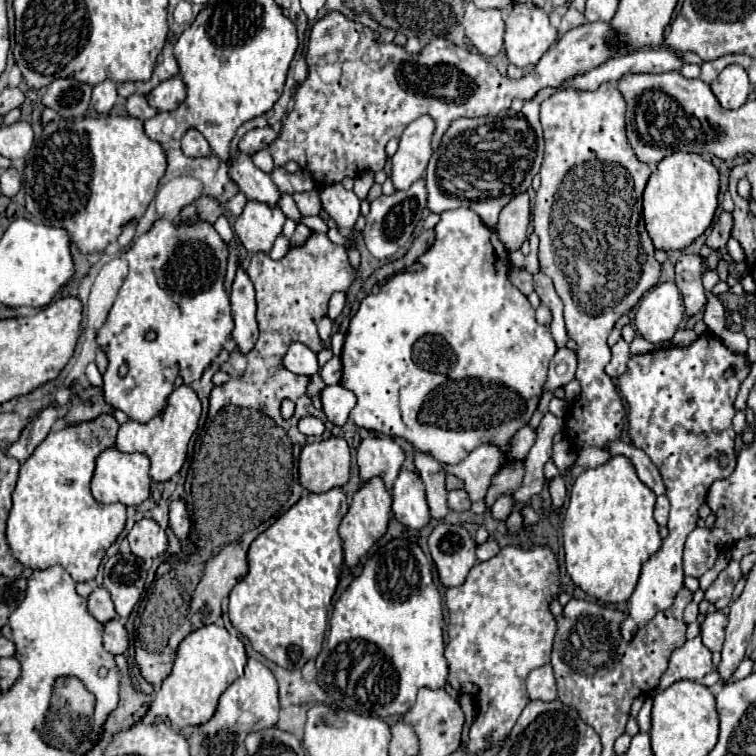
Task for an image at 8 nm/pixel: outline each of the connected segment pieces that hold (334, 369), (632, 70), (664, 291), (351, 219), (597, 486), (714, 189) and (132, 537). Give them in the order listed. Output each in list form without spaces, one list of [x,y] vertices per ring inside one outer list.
[[[332,356],[320,370],[324,384],[338,384],[342,378],[342,362],[338,356]]]
[[[636,50],[626,56],[616,56],[614,60],[608,60],[606,64],[582,74],[574,76],[574,80],[568,80],[564,86],[572,86],[578,90],[594,90],[602,82],[616,82],[624,74],[638,74],[638,72],[670,72],[680,70],[684,66],[684,60],[680,54],[672,50]]]
[[[664,282],[642,296],[634,316],[634,324],[638,334],[642,334],[648,342],[658,344],[664,340],[672,340],[682,318],[682,296],[674,282]]]
[[[336,182],[322,186],[320,200],[324,212],[336,222],[338,232],[350,240],[348,248],[356,248],[358,238],[354,234],[354,224],[360,216],[360,200],[356,198],[356,194],[346,190],[340,182]]]
[[[612,456],[598,468],[584,470],[572,486],[564,518],[566,570],[588,596],[602,602],[626,602],[640,578],[644,562],[660,548],[662,538],[654,520],[654,492],[644,486],[626,456]]]
[[[674,152],[658,162],[644,190],[644,222],[656,248],[682,250],[712,224],[718,206],[718,170],[696,152]]]
[[[142,518],[134,524],[134,528],[128,532],[128,542],[132,554],[142,560],[154,560],[168,550],[166,532],[154,520],[148,518]]]

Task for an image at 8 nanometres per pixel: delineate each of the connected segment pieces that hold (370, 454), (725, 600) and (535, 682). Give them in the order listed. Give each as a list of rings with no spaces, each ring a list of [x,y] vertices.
[[[372,436],[362,440],[358,446],[358,468],[362,484],[372,480],[374,476],[380,476],[384,486],[390,490],[400,472],[402,462],[404,452],[392,438]]]
[[[732,560],[728,564],[726,570],[722,570],[718,574],[718,578],[712,582],[712,586],[706,590],[706,600],[712,602],[718,610],[726,608],[732,600],[732,592],[734,592],[734,586],[736,582],[742,578],[742,572],[740,572],[740,562]]]
[[[544,664],[528,674],[528,696],[530,700],[554,700],[556,698],[556,678],[550,664]]]

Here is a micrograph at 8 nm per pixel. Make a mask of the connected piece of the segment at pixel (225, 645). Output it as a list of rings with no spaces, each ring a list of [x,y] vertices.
[[[208,624],[194,630],[178,648],[174,672],[162,682],[148,714],[142,718],[144,724],[154,724],[156,718],[166,718],[176,730],[184,726],[198,726],[212,718],[220,694],[244,674],[246,650],[240,638],[228,634],[226,628]]]

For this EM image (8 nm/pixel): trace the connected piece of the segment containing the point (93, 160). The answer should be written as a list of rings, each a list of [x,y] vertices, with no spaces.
[[[130,116],[50,122],[44,126],[44,132],[36,144],[24,166],[26,210],[36,222],[66,228],[82,254],[104,252],[104,248],[120,236],[128,222],[140,220],[144,216],[168,166],[162,146],[146,136],[144,124],[140,120]]]

